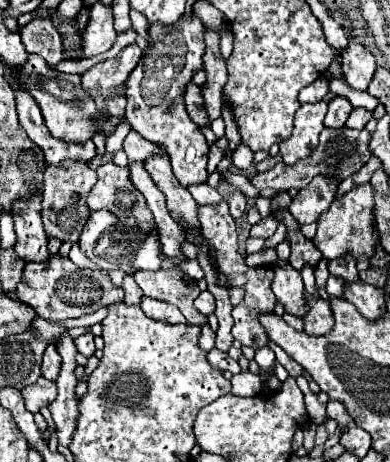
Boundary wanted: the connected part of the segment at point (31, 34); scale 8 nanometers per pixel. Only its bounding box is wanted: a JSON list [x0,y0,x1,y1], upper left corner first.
[19,17,65,65]

